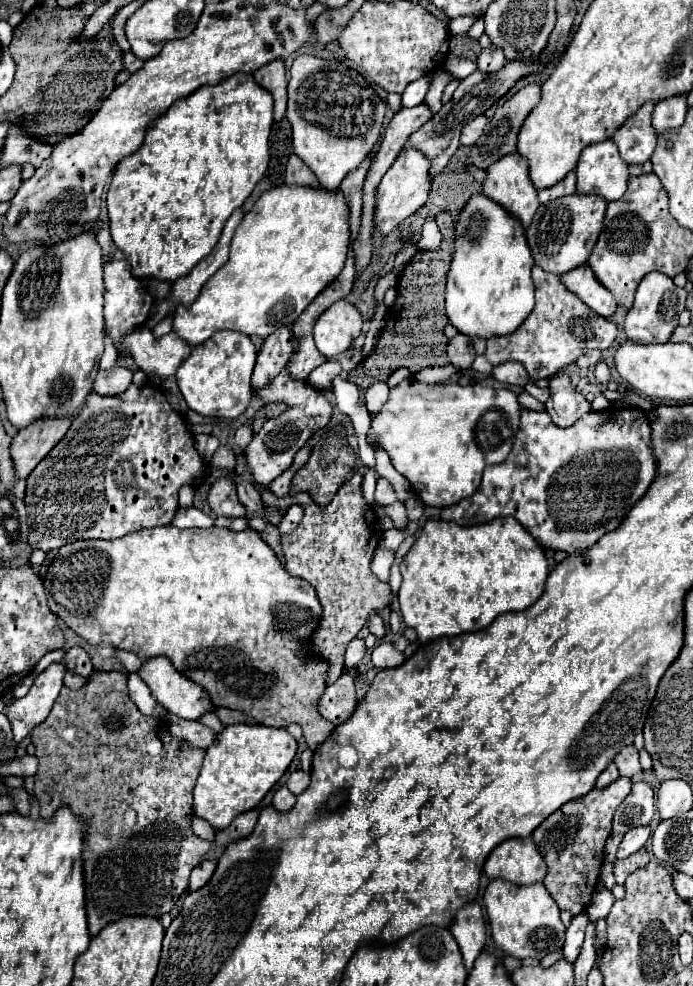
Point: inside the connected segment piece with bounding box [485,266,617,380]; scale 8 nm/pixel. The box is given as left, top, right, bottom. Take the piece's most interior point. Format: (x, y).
(561, 328)

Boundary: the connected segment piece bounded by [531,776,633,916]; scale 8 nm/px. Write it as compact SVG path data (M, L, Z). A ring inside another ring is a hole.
M621 776L617 778L617 782L609 784L603 790L593 788L589 794L563 804L531 834L549 866L543 884L561 910L569 910L575 916L589 906L603 864L603 846L611 834L613 812L631 792L631 786L633 780Z

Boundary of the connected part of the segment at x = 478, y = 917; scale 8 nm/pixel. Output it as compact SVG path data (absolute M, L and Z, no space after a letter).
M469 902L469 904L461 906L457 910L455 920L453 920L449 930L451 930L451 934L455 936L455 940L461 948L465 968L471 970L475 958L481 954L481 950L485 946L485 936L487 936L481 906L477 902Z

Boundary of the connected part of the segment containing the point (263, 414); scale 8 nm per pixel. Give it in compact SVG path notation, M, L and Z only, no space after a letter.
M267 404L267 406L263 406L263 408L257 412L257 416L253 418L253 426L251 426L251 428L253 428L255 432L259 432L265 420L269 420L269 418L277 418L285 408L287 408L285 404Z

